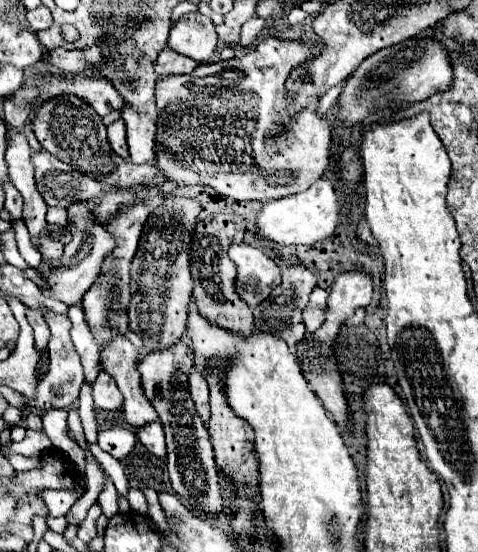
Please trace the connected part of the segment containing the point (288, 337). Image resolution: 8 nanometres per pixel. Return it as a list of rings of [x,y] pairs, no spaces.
[[[298,323],[298,325],[294,325],[294,327],[288,327],[288,329],[284,329],[282,333],[280,333],[280,337],[290,345],[290,347],[294,347],[302,337],[304,337],[304,333],[306,333],[306,329],[304,329],[304,325],[302,323]]]

